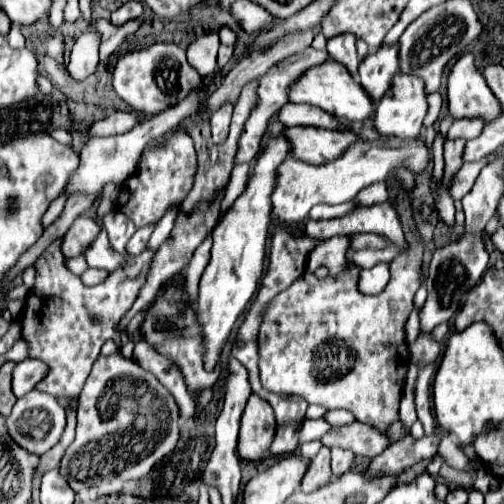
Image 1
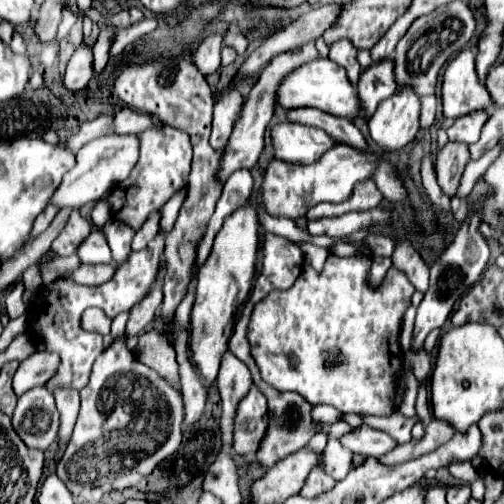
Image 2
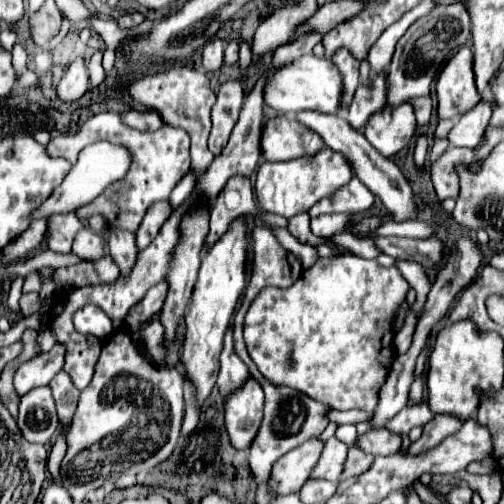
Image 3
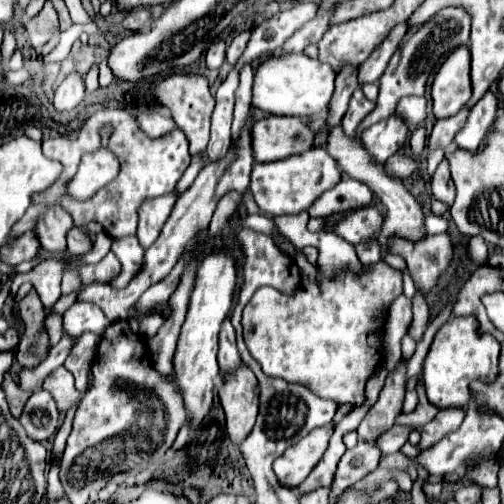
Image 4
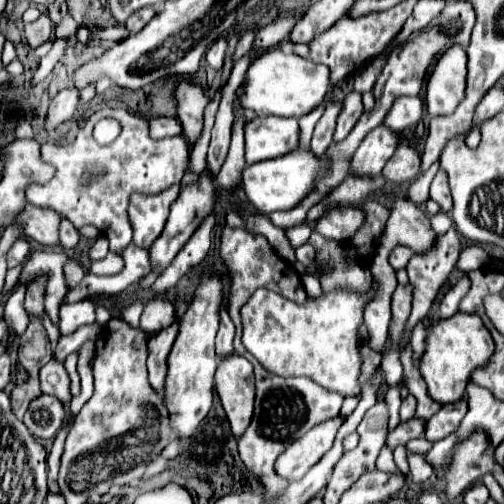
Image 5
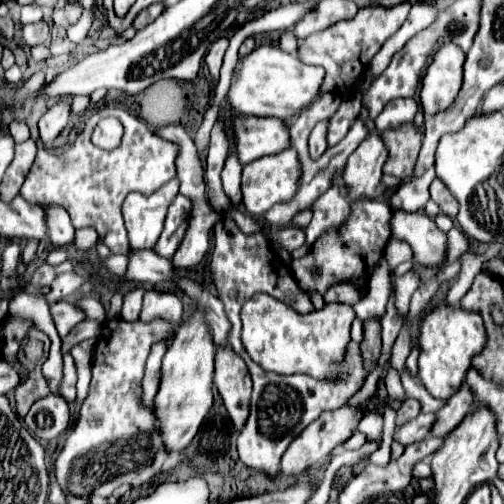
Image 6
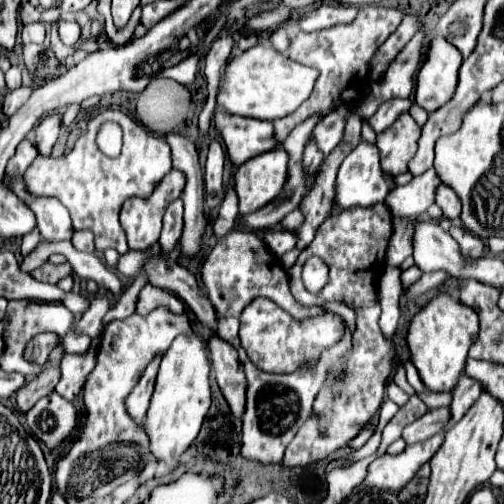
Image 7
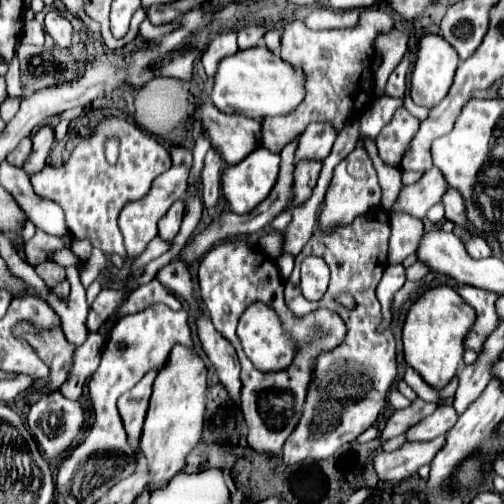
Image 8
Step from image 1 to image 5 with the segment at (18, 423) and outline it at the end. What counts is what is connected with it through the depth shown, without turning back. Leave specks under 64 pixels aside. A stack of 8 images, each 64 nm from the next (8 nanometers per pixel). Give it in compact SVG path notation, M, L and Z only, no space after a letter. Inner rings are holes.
M40 394L30 402L28 412L24 414L24 424L32 432L32 436L48 440L54 438L62 428L64 418L66 414L60 400L50 394Z

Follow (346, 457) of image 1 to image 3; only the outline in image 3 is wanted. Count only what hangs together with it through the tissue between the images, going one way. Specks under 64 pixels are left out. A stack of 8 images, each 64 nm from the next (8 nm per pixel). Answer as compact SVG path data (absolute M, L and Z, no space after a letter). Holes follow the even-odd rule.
M332 436L322 450L320 462L316 464L312 476L320 476L326 480L332 480L334 484L342 480L342 472L344 472L344 462L348 456L348 446L344 442L340 442L336 436Z

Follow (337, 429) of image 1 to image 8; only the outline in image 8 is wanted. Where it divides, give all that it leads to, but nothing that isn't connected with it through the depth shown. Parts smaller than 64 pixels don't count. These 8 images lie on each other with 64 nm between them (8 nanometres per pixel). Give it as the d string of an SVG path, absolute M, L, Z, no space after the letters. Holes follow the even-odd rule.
M438 406L434 414L422 418L418 424L406 430L406 440L434 440L440 434L446 434L454 424L458 416L456 410L448 406Z

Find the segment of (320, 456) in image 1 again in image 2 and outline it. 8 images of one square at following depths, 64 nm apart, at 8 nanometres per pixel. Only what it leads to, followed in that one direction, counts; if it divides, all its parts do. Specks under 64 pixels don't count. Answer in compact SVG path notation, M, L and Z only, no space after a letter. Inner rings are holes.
M318 458L318 464L316 464L316 466L312 468L312 472L308 474L308 478L306 478L306 482L304 482L300 494L302 494L302 496L318 496L320 492L328 492L328 488L332 488L332 484L336 484L336 482L332 480L332 476L328 476L328 474L324 472L322 460Z

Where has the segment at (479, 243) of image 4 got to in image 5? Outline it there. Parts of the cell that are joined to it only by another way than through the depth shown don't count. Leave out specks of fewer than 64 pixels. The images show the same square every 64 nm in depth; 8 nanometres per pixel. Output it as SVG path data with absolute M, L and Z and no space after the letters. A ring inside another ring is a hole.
M472 244L462 250L455 267L463 272L470 272L487 266L490 260L484 249L478 244Z

